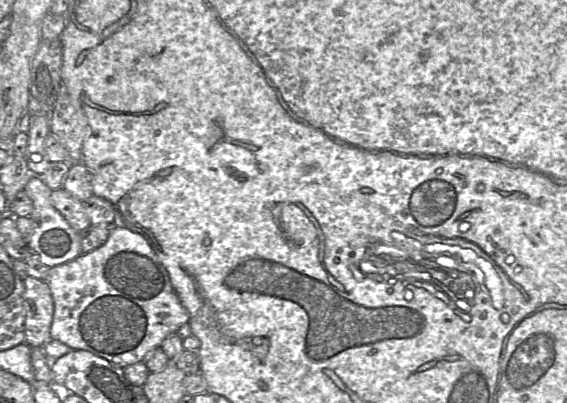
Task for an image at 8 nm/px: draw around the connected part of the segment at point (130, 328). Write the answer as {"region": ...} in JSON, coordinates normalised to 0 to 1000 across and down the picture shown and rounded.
{"region":[[[206,553],[196,566],[194,583],[180,610],[157,628],[146,628],[115,655],[88,665],[79,700],[90,720],[95,747],[95,782],[88,816],[90,841],[106,846],[129,868],[157,871],[217,916],[228,906],[254,896],[265,871],[284,861],[296,831],[310,826],[326,801],[333,799],[333,777],[309,725],[296,672],[280,648],[259,593],[250,581],[231,571],[217,556]]]}

